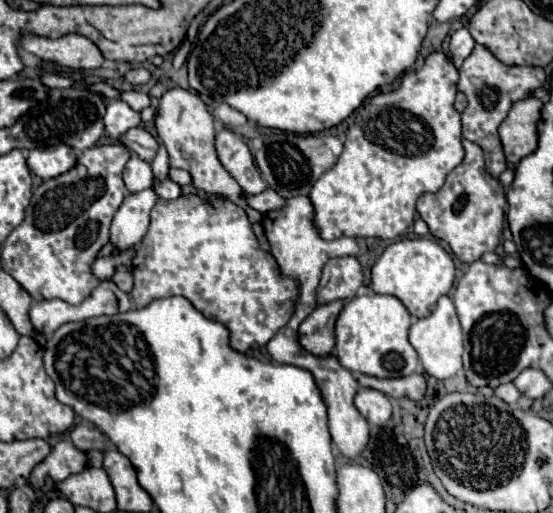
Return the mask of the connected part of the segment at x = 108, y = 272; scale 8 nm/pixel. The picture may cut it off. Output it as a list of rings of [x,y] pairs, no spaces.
[[[129,248],[129,250],[123,250],[123,252],[111,254],[111,256],[101,256],[101,258],[97,258],[95,264],[93,264],[93,274],[95,274],[99,280],[109,280],[119,266],[131,264],[133,252],[135,252],[135,248]]]

